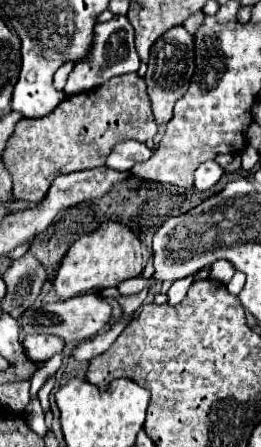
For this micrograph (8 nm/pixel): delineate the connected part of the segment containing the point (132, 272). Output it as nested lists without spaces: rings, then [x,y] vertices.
[[[110,220],[110,222],[100,224],[94,232],[84,234],[72,242],[70,250],[66,252],[66,256],[60,262],[60,268],[58,268],[58,274],[54,280],[54,290],[64,300],[74,298],[78,294],[96,294],[108,286],[118,286],[122,295],[132,296],[138,294],[146,284],[152,282],[152,278],[148,278],[148,280],[140,278],[142,270],[144,270],[144,264],[142,264],[140,238],[126,224]]]

